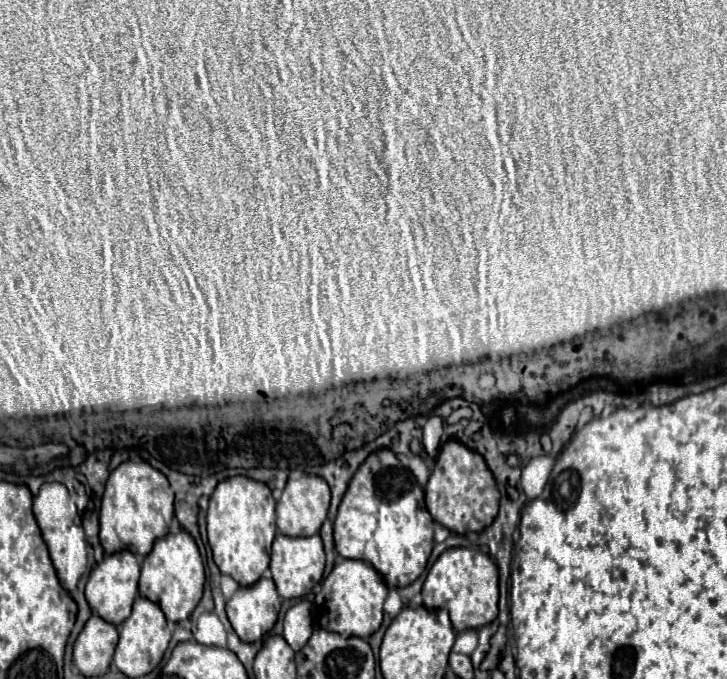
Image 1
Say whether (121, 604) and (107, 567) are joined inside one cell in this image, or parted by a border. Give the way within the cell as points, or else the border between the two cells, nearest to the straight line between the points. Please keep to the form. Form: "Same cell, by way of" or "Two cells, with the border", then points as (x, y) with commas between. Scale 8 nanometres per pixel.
Same cell, by way of (122, 596), (114, 590)

